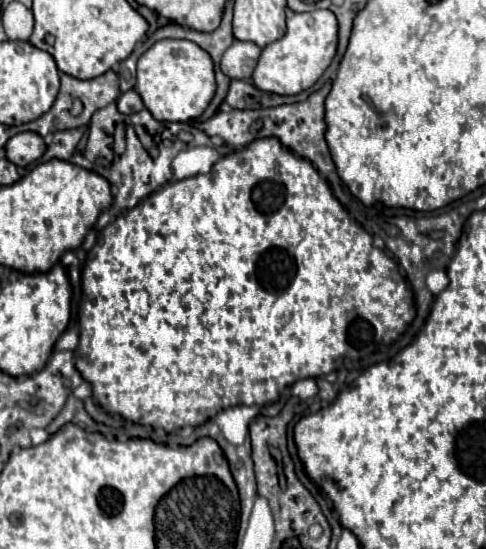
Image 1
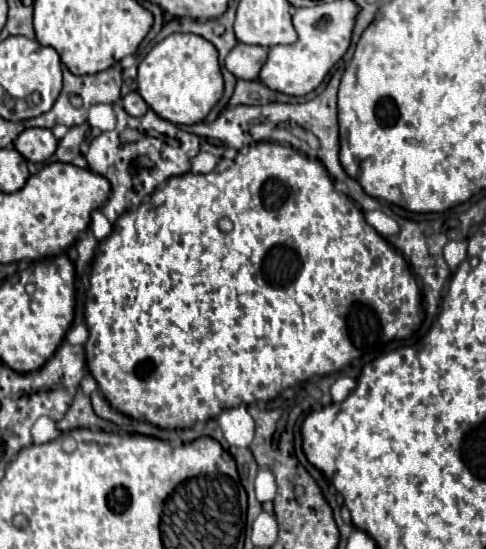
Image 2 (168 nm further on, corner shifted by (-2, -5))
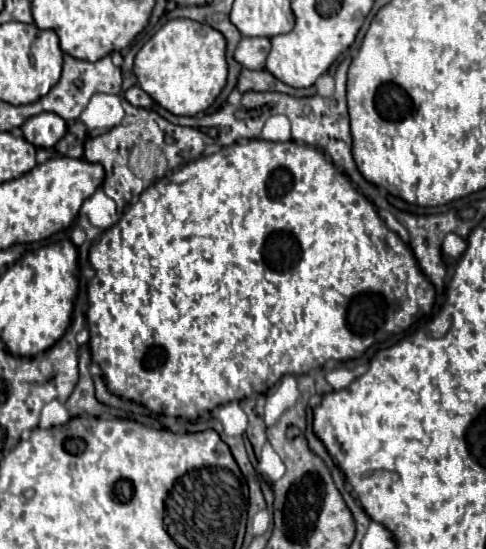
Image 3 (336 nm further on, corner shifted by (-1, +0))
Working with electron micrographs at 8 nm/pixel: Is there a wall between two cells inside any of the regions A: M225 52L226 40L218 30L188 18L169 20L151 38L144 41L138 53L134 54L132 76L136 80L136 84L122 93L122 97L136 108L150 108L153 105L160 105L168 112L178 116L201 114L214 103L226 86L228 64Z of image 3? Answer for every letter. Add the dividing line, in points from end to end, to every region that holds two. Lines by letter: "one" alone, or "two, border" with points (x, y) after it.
A: two, border (136, 84), (147, 94), (155, 104)

